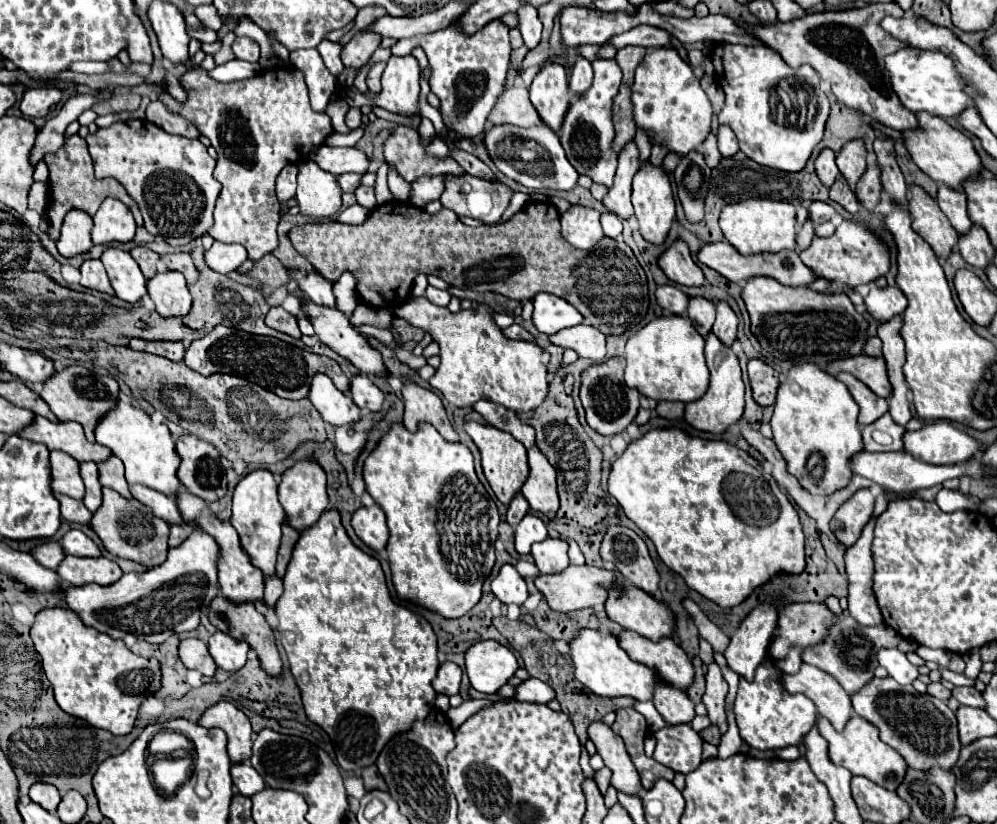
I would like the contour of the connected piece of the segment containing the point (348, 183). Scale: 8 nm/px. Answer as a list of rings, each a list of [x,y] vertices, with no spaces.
[[[353,173],[353,175],[339,175],[337,179],[339,179],[339,185],[341,185],[343,193],[351,193],[351,191],[355,191],[361,185],[361,177],[363,175]]]

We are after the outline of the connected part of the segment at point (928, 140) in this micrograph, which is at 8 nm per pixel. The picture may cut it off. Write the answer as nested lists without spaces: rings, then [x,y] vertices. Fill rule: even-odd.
[[[917,113],[919,127],[911,131],[903,131],[903,145],[907,153],[911,155],[913,163],[927,173],[931,179],[943,185],[951,185],[953,189],[961,189],[961,183],[967,177],[979,175],[981,159],[973,149],[973,143],[969,137],[965,137],[961,131],[953,129],[945,119],[931,117],[929,113]]]

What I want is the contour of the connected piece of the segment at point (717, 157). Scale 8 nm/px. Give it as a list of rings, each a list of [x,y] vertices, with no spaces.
[[[713,133],[703,143],[703,157],[705,157],[705,161],[707,161],[709,167],[717,167],[719,161],[721,161],[721,153],[717,149],[717,137]]]

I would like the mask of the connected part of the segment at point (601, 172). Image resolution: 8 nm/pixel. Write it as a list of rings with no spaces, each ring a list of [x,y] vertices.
[[[597,59],[593,61],[593,71],[595,77],[591,89],[583,93],[583,97],[573,99],[559,137],[569,163],[579,175],[587,175],[593,183],[611,187],[617,169],[617,157],[611,149],[611,137],[615,137],[615,133],[611,133],[611,101],[621,85],[621,69],[615,65],[615,59]]]

